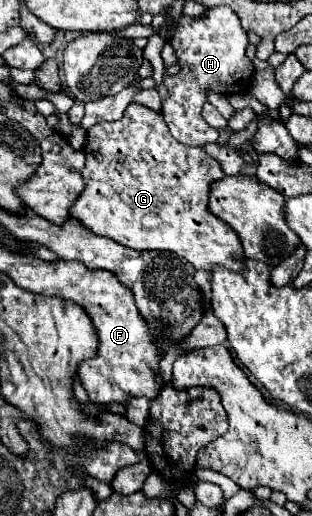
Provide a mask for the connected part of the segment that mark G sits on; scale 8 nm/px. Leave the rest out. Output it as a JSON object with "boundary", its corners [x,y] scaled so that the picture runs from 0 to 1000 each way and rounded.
{"boundary":[[[420,202],[394,229],[375,236],[324,236],[279,252],[272,275],[272,322],[260,329],[272,364],[228,399],[228,419],[260,426],[272,442],[311,450],[311,457],[349,457],[381,473],[426,484],[542,484],[612,508],[631,523],[676,523],[683,516],[721,516],[747,527],[772,523],[779,481],[766,457],[715,426],[689,422],[663,407],[670,357],[715,345],[702,314],[663,302],[644,287],[580,279],[542,264],[542,248],[516,225],[458,202]]]}

